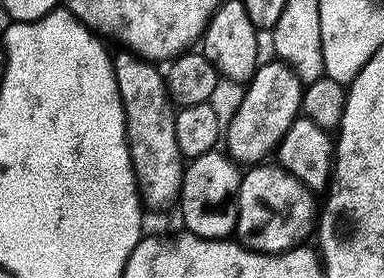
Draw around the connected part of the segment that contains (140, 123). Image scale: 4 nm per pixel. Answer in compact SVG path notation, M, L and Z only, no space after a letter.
M127 49L117 52L112 60L112 68L124 106L124 128L136 186L143 206L160 211L170 206L176 198L176 202L181 198L186 183L186 160L178 149L178 137L174 137L176 111L168 98L161 68L156 68L159 66L155 62L133 55Z

